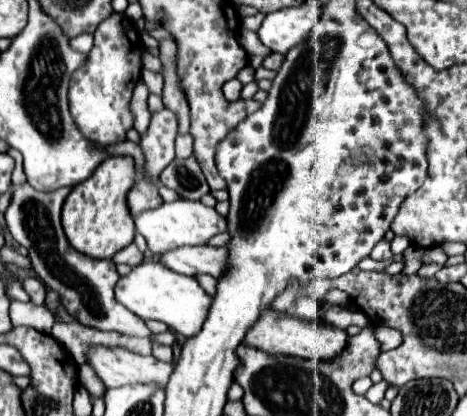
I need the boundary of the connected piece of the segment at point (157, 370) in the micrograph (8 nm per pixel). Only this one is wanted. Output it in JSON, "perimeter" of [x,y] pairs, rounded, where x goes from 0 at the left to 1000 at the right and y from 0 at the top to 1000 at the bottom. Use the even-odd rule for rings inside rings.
{"perimeter":[[[197,837],[188,875],[214,904],[227,933],[274,923],[325,923],[355,938],[368,875],[343,870],[330,856],[296,856],[266,837]]]}

